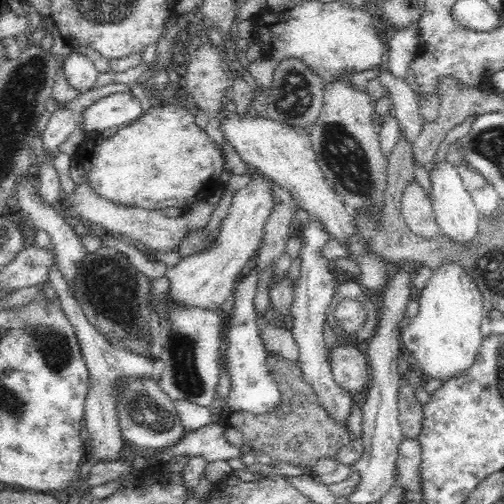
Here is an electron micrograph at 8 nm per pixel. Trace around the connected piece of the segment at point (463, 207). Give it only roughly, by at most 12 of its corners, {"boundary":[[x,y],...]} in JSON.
{"boundary":[[457,168],[429,171],[441,234],[469,244],[478,212]]}

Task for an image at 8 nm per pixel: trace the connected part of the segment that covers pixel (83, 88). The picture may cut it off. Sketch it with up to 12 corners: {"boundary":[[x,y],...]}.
{"boundary":[[73,51],[62,69],[80,94],[92,90],[100,74],[90,57]]}

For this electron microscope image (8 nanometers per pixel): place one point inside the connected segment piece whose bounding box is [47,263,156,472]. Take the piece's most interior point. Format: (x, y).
(107, 363)

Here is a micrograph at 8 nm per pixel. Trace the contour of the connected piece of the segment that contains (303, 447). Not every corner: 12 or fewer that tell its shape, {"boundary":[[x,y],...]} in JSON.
{"boundary":[[270,353],[281,406],[228,426],[281,463],[312,472],[352,441],[299,361]]}

